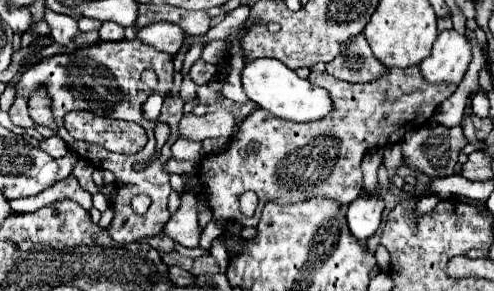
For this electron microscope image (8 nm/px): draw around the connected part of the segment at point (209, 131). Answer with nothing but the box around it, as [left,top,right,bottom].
[180,109,234,141]

